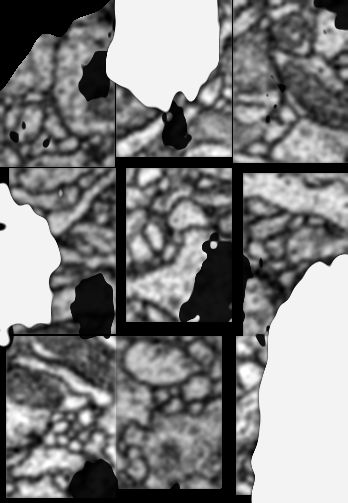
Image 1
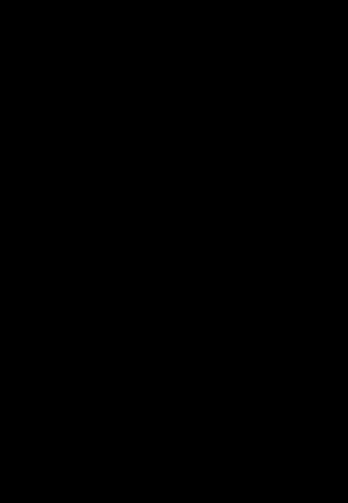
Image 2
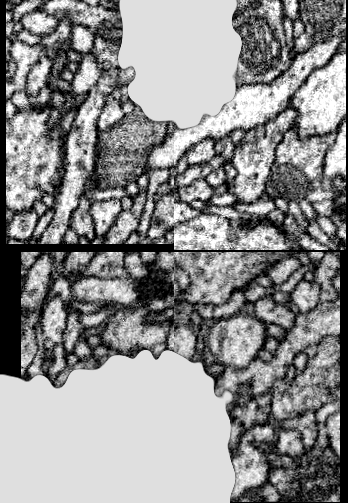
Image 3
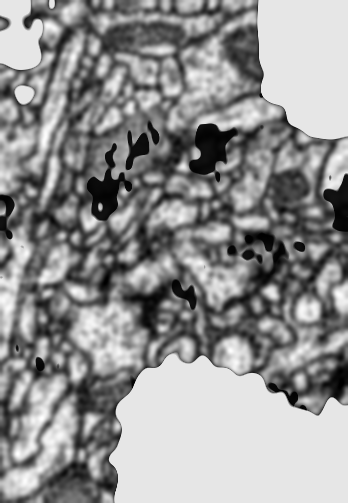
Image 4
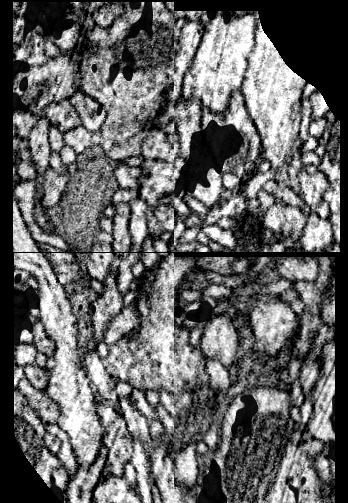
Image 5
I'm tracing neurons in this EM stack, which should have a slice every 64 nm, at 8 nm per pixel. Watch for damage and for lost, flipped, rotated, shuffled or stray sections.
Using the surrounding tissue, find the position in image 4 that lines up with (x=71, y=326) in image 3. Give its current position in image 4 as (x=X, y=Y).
(x=47, y=329)

